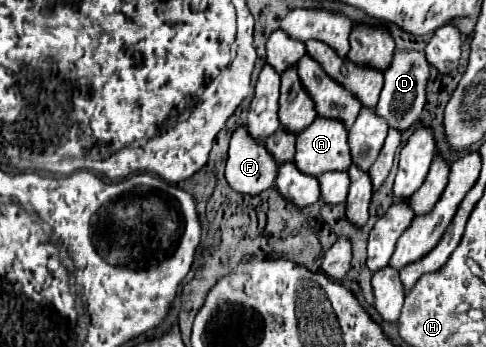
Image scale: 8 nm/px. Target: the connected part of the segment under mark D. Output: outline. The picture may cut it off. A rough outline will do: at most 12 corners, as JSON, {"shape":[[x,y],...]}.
{"shape":[[396,50],[376,114],[404,132],[424,106],[430,64]]}

